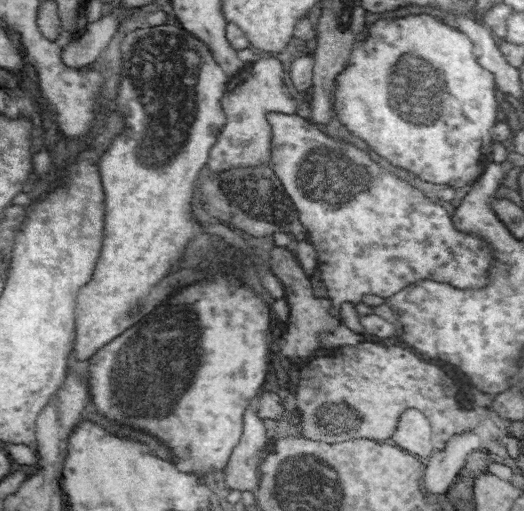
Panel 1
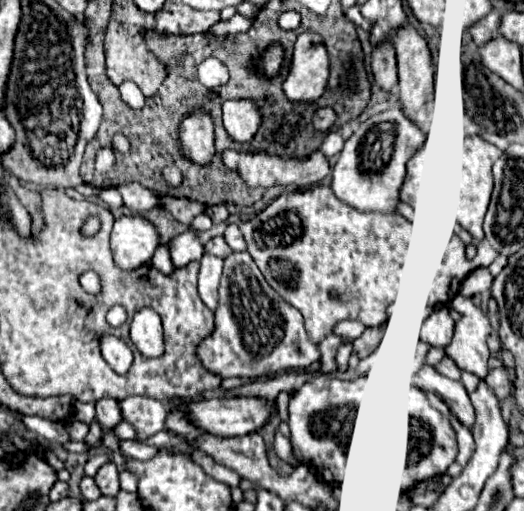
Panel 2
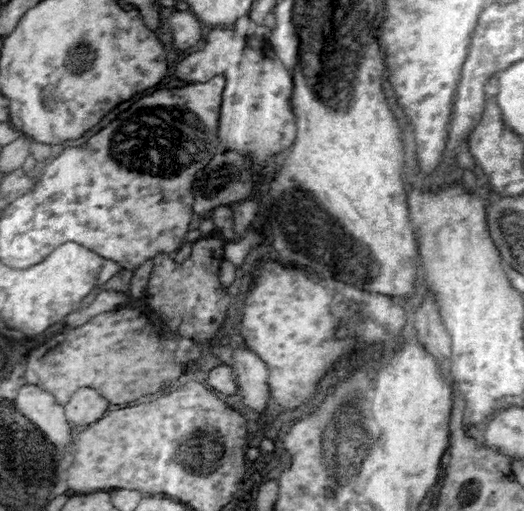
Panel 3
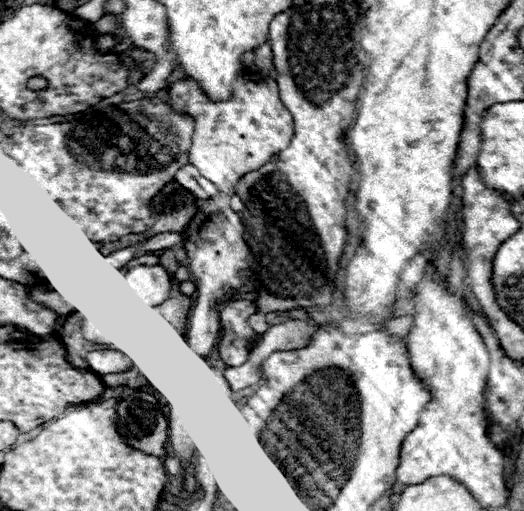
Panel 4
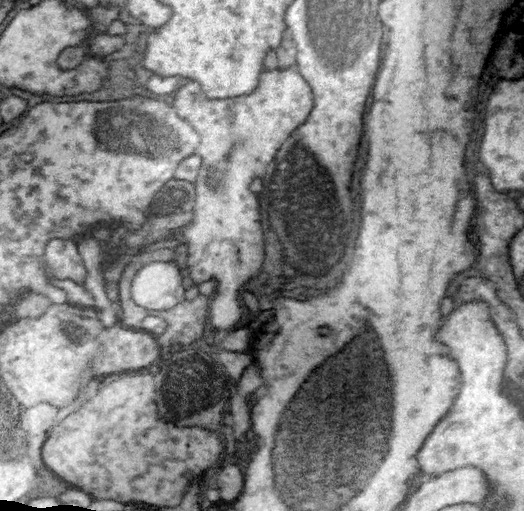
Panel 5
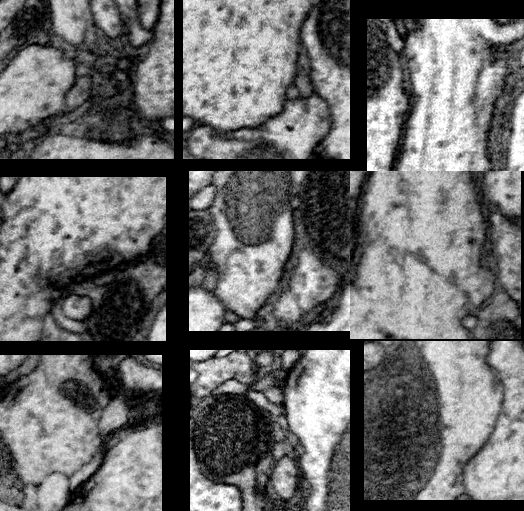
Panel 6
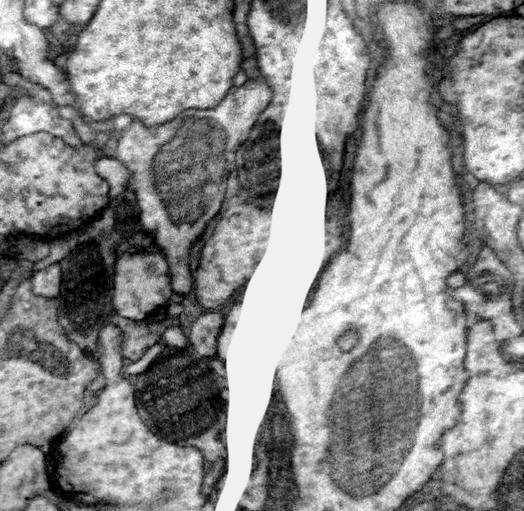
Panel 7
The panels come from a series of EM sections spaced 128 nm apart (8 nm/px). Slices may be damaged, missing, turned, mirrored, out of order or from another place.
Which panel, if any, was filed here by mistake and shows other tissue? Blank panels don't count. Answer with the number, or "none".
2

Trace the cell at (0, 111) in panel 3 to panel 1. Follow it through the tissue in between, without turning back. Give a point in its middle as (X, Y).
(500, 132)

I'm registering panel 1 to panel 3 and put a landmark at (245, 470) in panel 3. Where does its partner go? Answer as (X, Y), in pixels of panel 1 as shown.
(264, 509)

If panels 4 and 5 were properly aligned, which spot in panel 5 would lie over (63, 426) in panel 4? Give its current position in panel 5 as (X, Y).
(112, 396)

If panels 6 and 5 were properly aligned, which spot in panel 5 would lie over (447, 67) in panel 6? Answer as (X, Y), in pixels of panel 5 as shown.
(422, 21)

